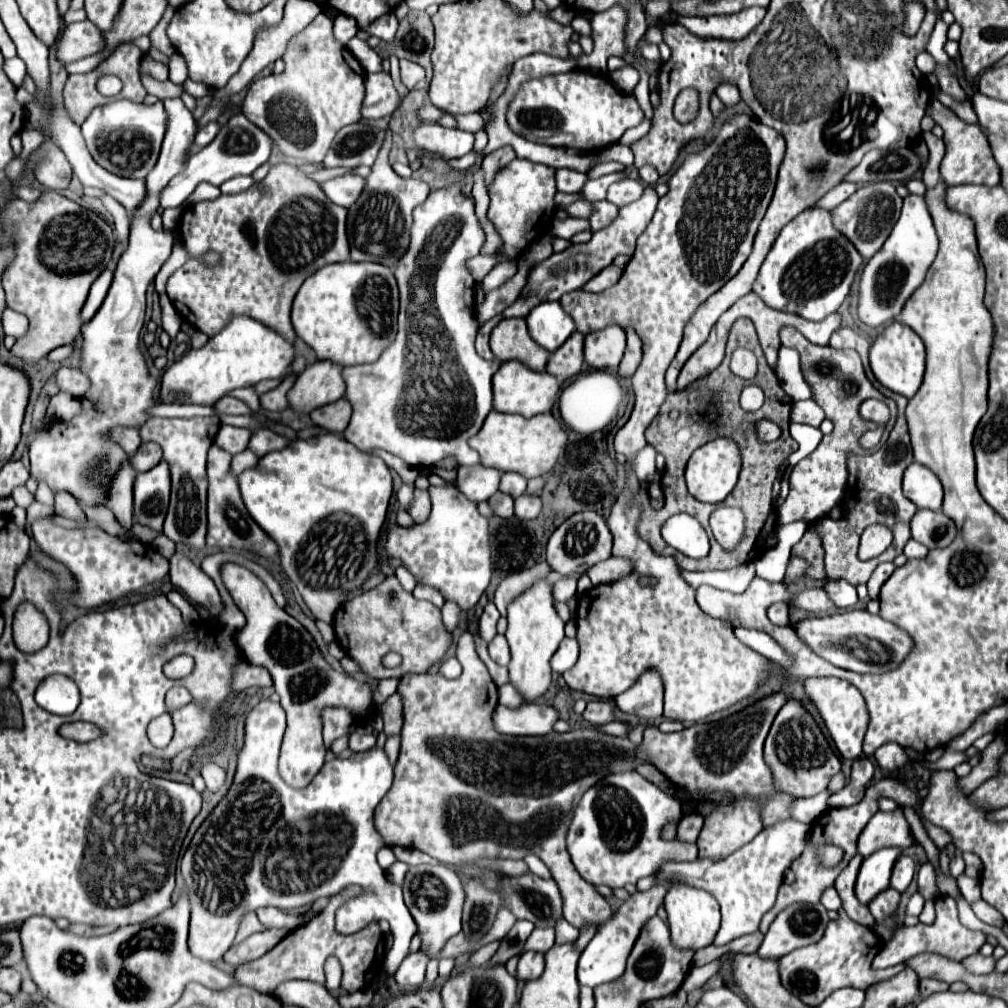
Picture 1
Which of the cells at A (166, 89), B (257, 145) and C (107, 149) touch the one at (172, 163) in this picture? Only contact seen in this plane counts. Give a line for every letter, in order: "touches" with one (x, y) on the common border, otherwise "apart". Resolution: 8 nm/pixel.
A: touches (172, 98)
B: touches (178, 174)
C: touches (161, 141)

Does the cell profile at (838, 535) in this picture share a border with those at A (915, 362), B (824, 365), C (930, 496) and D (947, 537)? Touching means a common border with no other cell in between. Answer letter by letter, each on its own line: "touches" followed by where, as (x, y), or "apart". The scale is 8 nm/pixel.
A: touches (882, 384)
B: touches (847, 472)
C: touches (902, 488)
D: touches (910, 522)

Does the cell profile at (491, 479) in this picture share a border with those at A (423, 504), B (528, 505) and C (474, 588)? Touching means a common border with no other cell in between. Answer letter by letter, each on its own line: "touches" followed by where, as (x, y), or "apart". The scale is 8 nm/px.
A: apart
B: apart
C: touches (466, 495)

